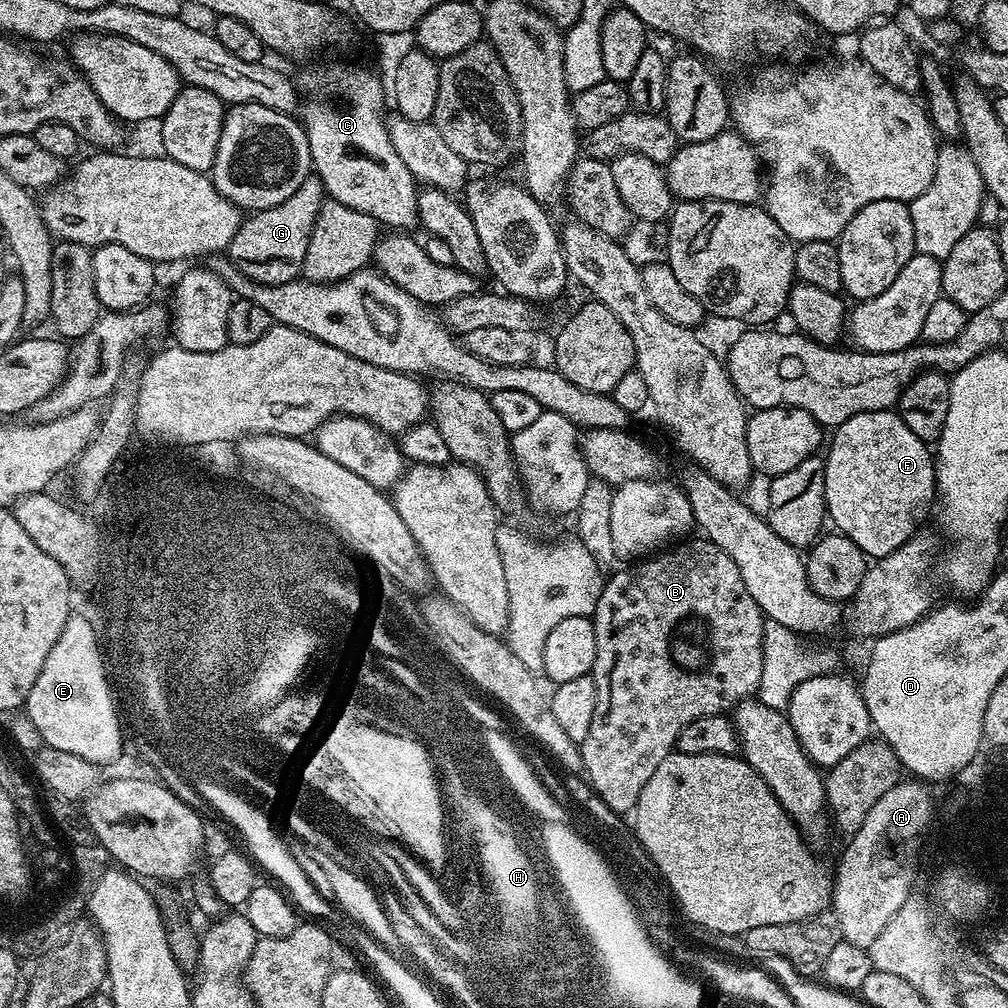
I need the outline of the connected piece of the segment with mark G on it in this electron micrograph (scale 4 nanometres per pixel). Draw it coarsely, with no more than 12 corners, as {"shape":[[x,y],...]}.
{"shape":[[306,182],[253,212],[226,255],[246,278],[285,284],[301,275],[326,199]]}

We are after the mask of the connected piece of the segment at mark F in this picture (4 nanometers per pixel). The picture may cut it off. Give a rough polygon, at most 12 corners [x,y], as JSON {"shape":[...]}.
{"shape":[[899,411],[831,433],[824,507],[869,558],[921,531],[931,447]]}

